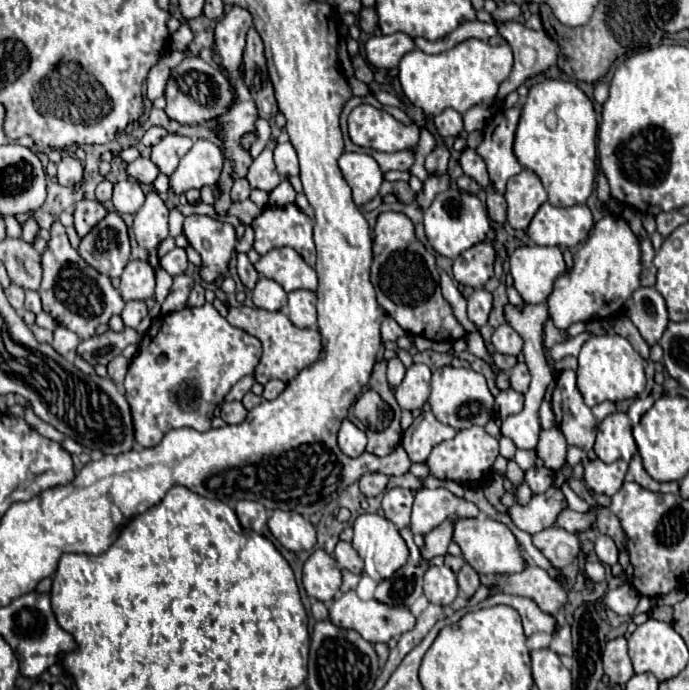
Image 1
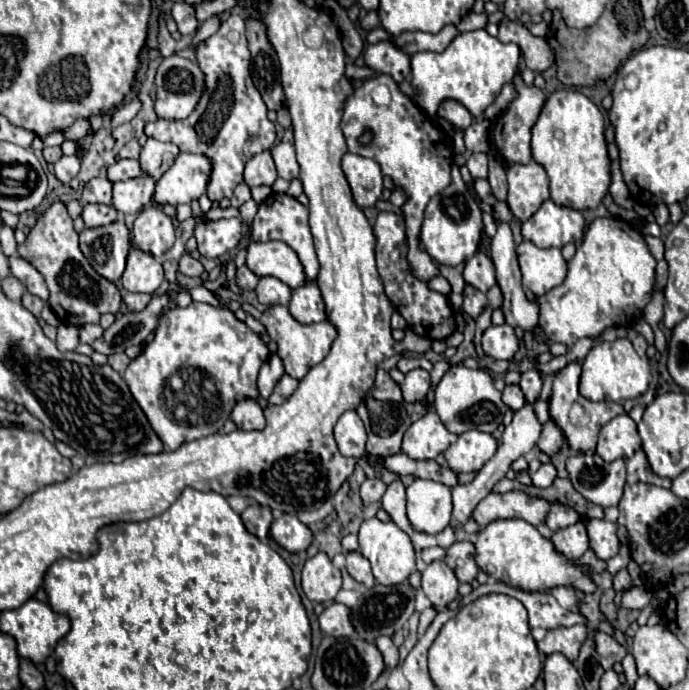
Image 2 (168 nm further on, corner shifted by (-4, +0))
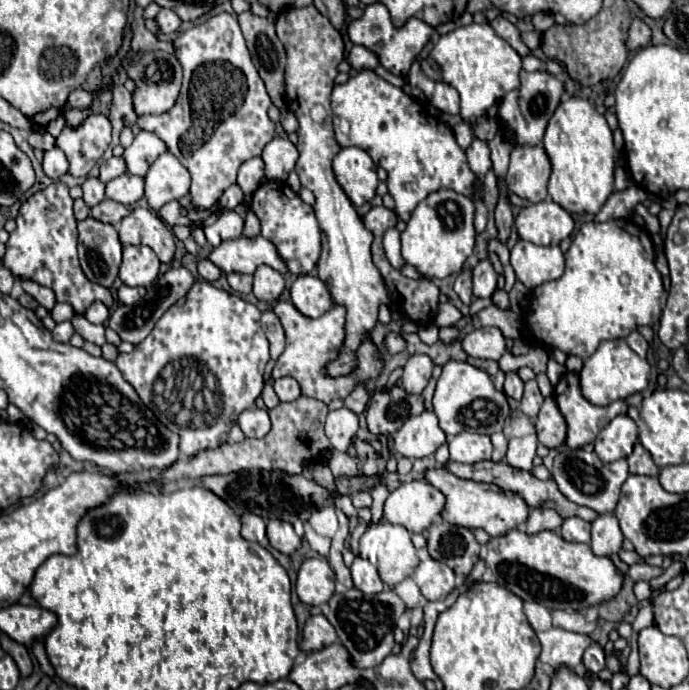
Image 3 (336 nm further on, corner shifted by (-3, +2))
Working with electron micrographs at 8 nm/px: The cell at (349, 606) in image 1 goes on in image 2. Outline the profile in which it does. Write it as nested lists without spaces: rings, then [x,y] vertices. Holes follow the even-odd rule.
[[[330,604],[322,614],[320,614],[320,628],[324,634],[330,636],[354,636],[354,628],[350,622],[350,608],[344,604]]]

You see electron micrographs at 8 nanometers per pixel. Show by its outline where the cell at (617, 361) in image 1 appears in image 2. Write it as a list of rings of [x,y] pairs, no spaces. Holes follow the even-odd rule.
[[[618,338],[614,342],[596,344],[584,358],[580,376],[580,394],[586,400],[628,400],[638,398],[648,390],[651,380],[651,366],[647,357],[640,358],[628,338]]]

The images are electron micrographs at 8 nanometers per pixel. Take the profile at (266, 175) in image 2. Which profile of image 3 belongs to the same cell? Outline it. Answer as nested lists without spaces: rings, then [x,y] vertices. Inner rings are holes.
[[[251,158],[243,162],[243,166],[237,172],[237,184],[245,194],[253,194],[257,186],[263,180],[263,160],[261,158]]]

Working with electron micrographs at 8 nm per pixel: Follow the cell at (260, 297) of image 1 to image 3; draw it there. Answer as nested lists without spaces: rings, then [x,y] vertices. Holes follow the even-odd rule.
[[[259,266],[253,274],[253,294],[257,300],[265,300],[265,302],[273,302],[279,298],[279,294],[285,288],[285,280],[283,276],[273,270],[271,266]]]

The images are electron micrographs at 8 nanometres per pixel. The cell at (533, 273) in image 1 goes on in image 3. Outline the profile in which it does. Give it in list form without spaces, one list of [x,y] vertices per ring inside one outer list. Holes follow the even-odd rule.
[[[519,240],[511,248],[511,266],[517,280],[533,290],[549,280],[557,280],[563,274],[565,260],[559,246],[537,246]]]

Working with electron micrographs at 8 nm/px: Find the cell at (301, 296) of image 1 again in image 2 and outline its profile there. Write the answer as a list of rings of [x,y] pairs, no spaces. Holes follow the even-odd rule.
[[[306,284],[306,286],[296,288],[292,292],[288,310],[300,324],[314,324],[314,322],[326,320],[324,300],[316,284]]]

